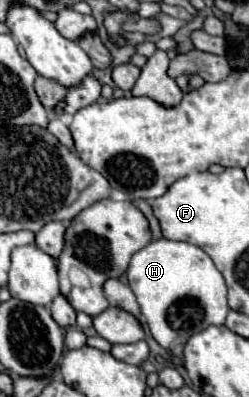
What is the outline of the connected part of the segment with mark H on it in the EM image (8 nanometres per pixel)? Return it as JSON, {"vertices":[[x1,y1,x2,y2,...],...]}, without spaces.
{"vertices":[[169,239,151,241,147,247,143,247,133,255,131,265,127,269,127,277,129,277,129,287,135,293,141,305,141,313,151,329,151,335,161,347,169,349,175,357,181,357,183,345,193,333,205,331,209,325,225,323,225,315,229,313,225,279,215,267,215,263,211,261,211,257,197,245,183,243,183,241,169,241]]}

